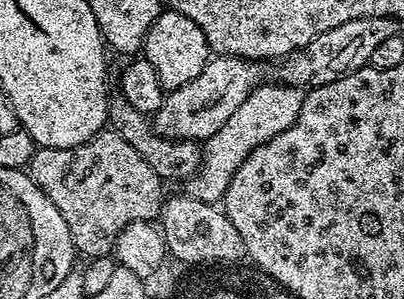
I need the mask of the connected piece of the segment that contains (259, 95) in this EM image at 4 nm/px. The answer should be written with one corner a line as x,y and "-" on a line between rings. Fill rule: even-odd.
266,83
258,85
247,99
243,99
243,104
239,106
239,111
215,131
203,142
203,156
201,159
201,168
188,178
187,189
188,196
217,203
222,200
235,175
239,171
239,163
251,155
257,147
275,139
281,131
287,131
295,119
299,119
299,107
303,107
305,93
296,85
282,85
280,83

